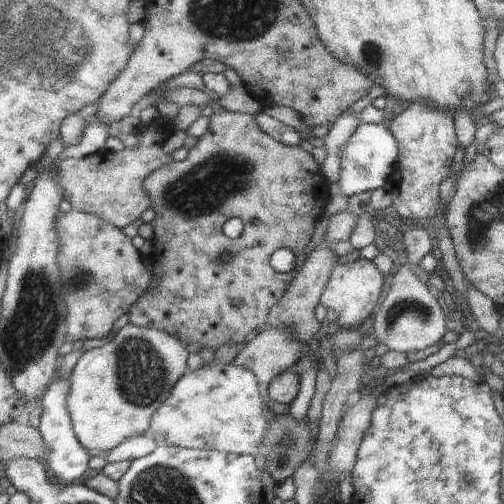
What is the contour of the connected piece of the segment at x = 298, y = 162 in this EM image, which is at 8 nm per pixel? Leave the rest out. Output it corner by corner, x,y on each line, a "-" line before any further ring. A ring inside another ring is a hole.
218,110
213,115
209,116
209,126
208,130
204,132
204,136
192,146
192,148
189,149
188,156
182,160
182,161
172,161
171,163
164,164
163,167
157,168
154,172
152,172
151,175
148,175
146,178
146,191
148,193
148,198
152,200
152,208
150,210
153,210
155,212
154,219
150,222
153,228
153,237
150,239
153,243
153,250
151,253
151,259
153,262
153,270
158,271
159,275
156,275
153,277
154,280
152,280
152,286
149,289
150,292
146,293
144,292
144,296
140,296
140,300
136,300
134,306
131,308
128,308
128,322
130,324
146,327
150,326
155,329
160,329
161,331
166,331
167,333
170,333
172,336
178,337
180,334
180,340
182,343
186,346
190,343
196,343
198,342
201,344
202,348
208,348
208,344
212,344
212,346
218,346
218,344
222,344
222,342
226,342
226,340
234,340
234,342
246,342
244,338
246,338
246,334
248,332
252,332
252,330
256,330
258,326
264,326
266,324
266,320
270,320
270,318
266,318
266,316
270,316
270,313
268,310
272,310
279,302
280,299
283,298
284,295
287,294
287,291
290,290
290,284
294,281
295,275
297,272
290,271
284,274
280,274
280,272
276,272
274,268
272,268
272,264
270,264
270,256
278,250
278,248
288,248
288,250
292,250
292,252
296,252
296,260
298,264
298,268
300,268
304,264
304,258
306,258
306,246
308,246
308,242
310,242
310,236
312,236
312,228
314,228
314,214
320,214
318,212
318,208
322,210
324,208
324,198
326,198
326,194
324,192
328,192
328,186
326,186
326,178
320,174
320,168
316,166
316,162
314,162
314,158
308,154
308,152
304,152
302,150
301,146
291,146
286,145
281,139
277,139
275,137
272,137
269,133
264,132
263,129
259,127
258,121
255,119
255,115
249,115
244,113
235,113
232,111
224,111
224,110
-
230,218
241,218
244,223
244,230
240,237
231,239
228,238
228,236
224,236
224,232
222,232
222,224
226,222
226,220
229,220

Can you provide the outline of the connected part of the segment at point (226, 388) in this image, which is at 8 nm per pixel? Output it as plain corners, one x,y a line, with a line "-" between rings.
213,360
203,368
190,370
174,385
160,404
149,433
157,446
179,446
192,450
214,450
234,455
254,455
266,438
270,418
264,416
259,381
247,368

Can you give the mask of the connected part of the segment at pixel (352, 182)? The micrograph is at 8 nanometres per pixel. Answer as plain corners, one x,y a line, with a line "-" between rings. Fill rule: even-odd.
382,122
378,124
360,123
340,152
340,172
337,182
340,194
350,198
354,194
388,187
387,180
395,171
398,158
399,143
391,129

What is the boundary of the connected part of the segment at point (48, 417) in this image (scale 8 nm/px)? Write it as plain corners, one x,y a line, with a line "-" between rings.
58,377
50,384
42,397
42,414
40,424
37,427
42,440
44,440
44,448
48,452
46,461
48,461
48,466
54,472
54,481
59,484
72,484
78,478
82,478
84,472
89,468
88,460
91,457
91,454
78,442
78,438
72,430
70,415
68,414
68,408
66,408
68,390
70,390
70,377

